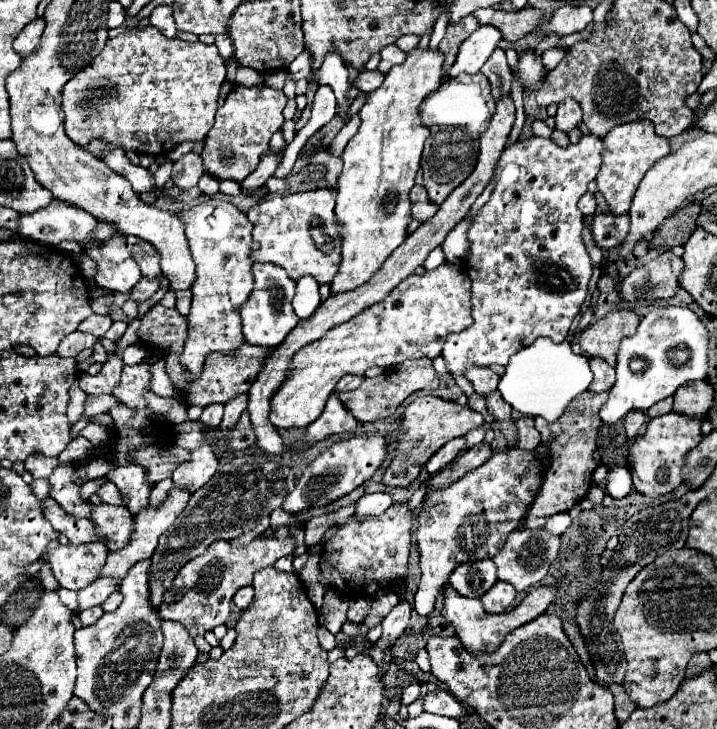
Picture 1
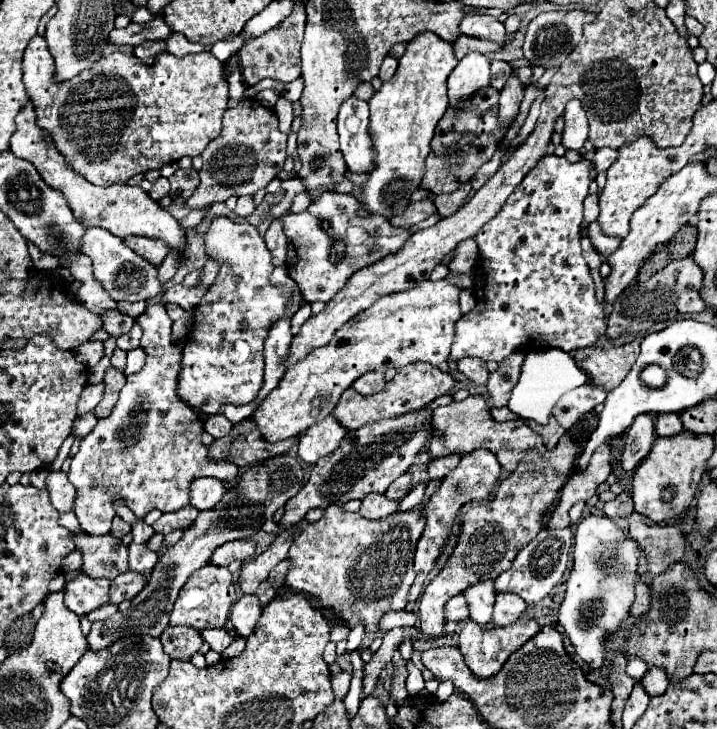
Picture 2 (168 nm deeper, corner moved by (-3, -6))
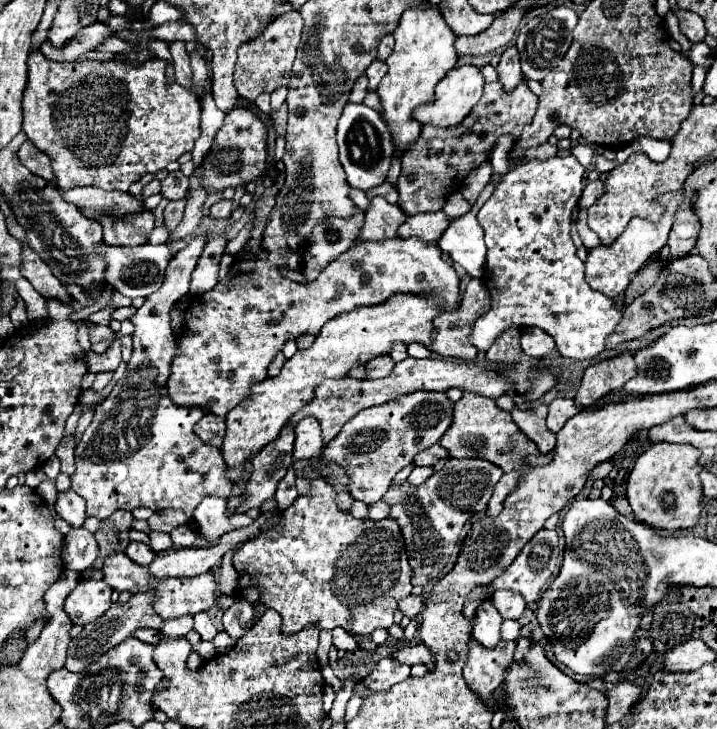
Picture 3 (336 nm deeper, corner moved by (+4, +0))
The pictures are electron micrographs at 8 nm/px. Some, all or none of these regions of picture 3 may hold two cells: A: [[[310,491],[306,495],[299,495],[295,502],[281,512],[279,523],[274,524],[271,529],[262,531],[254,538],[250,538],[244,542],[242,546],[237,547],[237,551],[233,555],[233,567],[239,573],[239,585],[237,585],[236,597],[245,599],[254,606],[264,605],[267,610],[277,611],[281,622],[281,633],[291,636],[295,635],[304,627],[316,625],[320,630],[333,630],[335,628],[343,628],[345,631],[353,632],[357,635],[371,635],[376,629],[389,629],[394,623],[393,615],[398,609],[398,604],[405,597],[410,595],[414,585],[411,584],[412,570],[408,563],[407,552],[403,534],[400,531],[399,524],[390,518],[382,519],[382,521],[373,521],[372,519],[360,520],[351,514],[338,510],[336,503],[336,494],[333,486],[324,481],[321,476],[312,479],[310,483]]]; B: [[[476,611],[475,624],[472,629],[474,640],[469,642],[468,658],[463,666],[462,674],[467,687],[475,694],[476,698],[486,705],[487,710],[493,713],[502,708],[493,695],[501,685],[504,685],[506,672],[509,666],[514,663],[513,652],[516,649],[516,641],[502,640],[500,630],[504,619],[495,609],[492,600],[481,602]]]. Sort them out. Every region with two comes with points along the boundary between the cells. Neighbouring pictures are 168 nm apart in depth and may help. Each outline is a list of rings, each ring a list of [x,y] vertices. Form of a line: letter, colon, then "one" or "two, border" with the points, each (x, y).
A: one
B: two, border (501, 639), (492, 648), (487, 648), (474, 640)

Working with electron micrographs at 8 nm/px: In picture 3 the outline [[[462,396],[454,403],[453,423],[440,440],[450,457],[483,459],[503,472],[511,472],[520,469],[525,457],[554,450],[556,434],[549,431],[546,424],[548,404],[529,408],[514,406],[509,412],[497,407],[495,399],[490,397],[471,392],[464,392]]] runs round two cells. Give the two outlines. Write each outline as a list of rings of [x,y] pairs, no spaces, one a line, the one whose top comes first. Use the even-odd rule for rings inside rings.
[[[471,392],[462,396],[454,403],[453,423],[440,440],[450,457],[483,459],[511,472],[520,469],[525,457],[540,454],[537,444],[517,427],[509,411],[497,407],[495,399]]]
[[[538,404],[529,408],[514,406],[510,411],[514,423],[537,444],[540,454],[546,454],[556,446],[556,434],[547,429],[548,409],[548,404]]]

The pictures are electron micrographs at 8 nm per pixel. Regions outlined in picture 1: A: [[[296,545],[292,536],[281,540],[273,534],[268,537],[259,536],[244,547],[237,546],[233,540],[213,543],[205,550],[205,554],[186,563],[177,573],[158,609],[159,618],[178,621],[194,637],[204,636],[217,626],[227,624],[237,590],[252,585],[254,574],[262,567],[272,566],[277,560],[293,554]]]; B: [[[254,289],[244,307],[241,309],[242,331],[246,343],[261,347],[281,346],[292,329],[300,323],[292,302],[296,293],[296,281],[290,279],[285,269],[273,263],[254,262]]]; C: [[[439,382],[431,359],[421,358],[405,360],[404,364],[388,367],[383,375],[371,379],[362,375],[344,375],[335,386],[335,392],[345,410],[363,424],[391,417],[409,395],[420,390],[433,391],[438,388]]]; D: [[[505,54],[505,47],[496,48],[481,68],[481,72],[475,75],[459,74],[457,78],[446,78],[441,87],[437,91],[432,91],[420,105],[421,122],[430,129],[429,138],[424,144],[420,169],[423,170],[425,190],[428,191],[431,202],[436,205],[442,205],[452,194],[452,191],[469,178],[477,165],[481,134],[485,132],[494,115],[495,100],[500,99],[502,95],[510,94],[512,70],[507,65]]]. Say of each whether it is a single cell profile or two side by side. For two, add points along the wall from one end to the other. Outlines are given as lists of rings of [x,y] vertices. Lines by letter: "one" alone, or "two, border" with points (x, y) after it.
A: one
B: one
C: two, border (366, 378), (357, 388), (336, 392)
D: two, border (482, 72), (489, 83), (494, 100)

